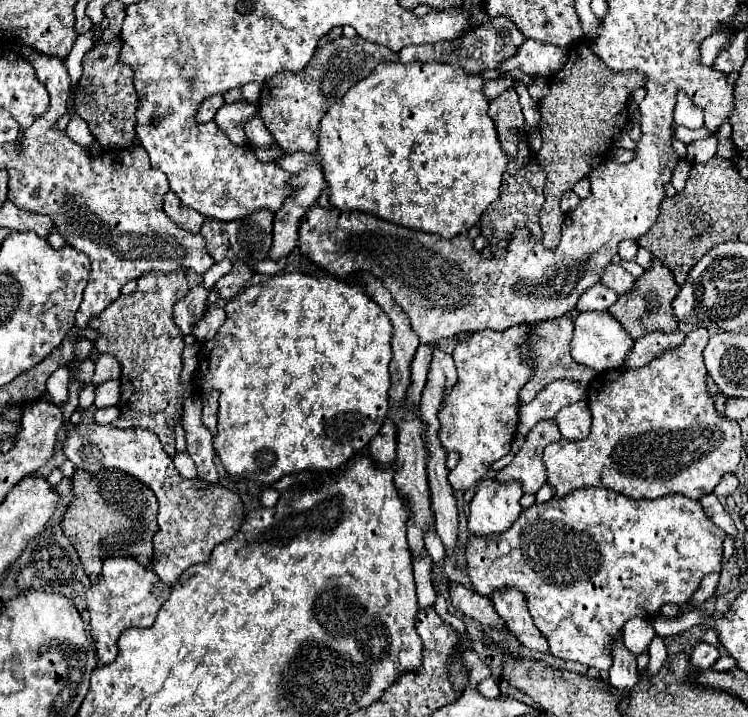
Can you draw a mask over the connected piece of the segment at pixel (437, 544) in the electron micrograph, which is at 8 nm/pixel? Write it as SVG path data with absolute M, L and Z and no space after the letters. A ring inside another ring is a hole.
M428 532L424 540L426 540L426 550L428 550L428 554L430 554L434 566L440 568L440 564L442 564L442 560L444 560L446 552L444 552L444 546L442 546L438 534L436 534L436 532Z

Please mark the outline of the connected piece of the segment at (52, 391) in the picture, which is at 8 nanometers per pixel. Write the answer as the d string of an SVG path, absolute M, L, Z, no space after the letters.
M60 366L46 384L46 392L50 394L52 402L60 406L64 400L68 400L68 386L70 386L70 370L68 366Z

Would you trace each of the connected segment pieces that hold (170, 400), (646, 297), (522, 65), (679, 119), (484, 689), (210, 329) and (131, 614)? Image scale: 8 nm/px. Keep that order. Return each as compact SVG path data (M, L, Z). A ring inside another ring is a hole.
M186 270L172 274L150 272L138 278L138 288L126 298L114 300L102 314L92 318L90 326L100 330L100 338L94 342L100 354L114 354L122 364L122 396L120 418L114 426L120 428L146 428L158 434L164 450L174 456L174 424L182 412L184 398L192 388L180 384L182 350L184 340L176 330L172 308L184 296Z
M654 260L652 268L646 270L642 278L636 280L634 290L628 294L622 294L618 302L608 308L608 312L624 326L624 330L630 334L632 340L642 338L644 334L650 334L650 332L670 334L670 332L676 332L678 328L678 320L672 310L672 300L676 298L678 290L680 286L672 278L672 272L668 270L668 266L664 266L660 260Z
M526 40L520 50L508 62L498 66L500 72L510 72L510 68L518 68L530 76L550 76L558 72L566 63L566 50L556 46L544 46L536 40Z
M681 91L677 94L674 122L676 122L678 126L686 126L686 128L690 128L690 130L698 130L698 128L704 126L702 108L696 106L696 104Z
M490 676L490 678L486 678L484 682L480 682L478 692L480 692L482 696L486 696L486 698L496 698L496 696L500 696L498 684L496 684L496 680L494 680L492 676Z
M211 307L201 319L201 328L196 324L193 328L193 335L200 341L205 342L212 339L224 324L226 314L223 308Z
M108 558L96 584L86 592L90 612L90 634L96 646L96 654L102 664L116 660L116 642L128 628L150 628L158 610L170 598L170 586L162 582L152 570L136 564L132 558Z

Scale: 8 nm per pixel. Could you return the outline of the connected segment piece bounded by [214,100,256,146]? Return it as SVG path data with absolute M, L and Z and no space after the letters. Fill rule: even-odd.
M242 100L242 102L236 102L236 104L224 104L216 112L214 122L226 132L226 136L232 140L232 144L244 146L246 144L244 122L252 116L256 116L256 104Z

